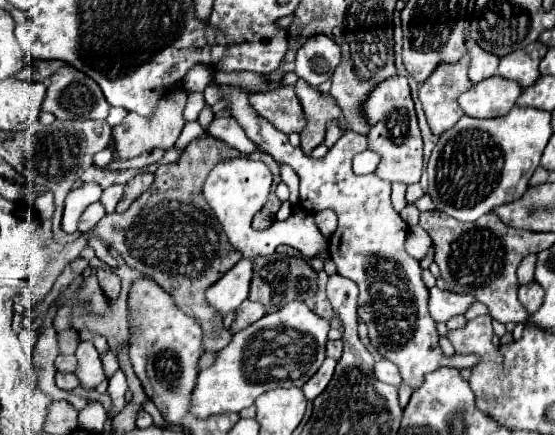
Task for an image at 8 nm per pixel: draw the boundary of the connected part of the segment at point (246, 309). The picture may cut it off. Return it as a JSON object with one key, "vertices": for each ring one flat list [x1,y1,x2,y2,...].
{"vertices":[[244,301,240,307,238,307,238,315,236,315,236,321,234,321,234,325,230,327,234,333,238,333,240,329,244,329,244,327,248,327,248,325,252,325,252,323,256,323,258,319,262,319,266,315,266,309,264,309,264,305,260,305,260,303,252,303,252,301]]}

